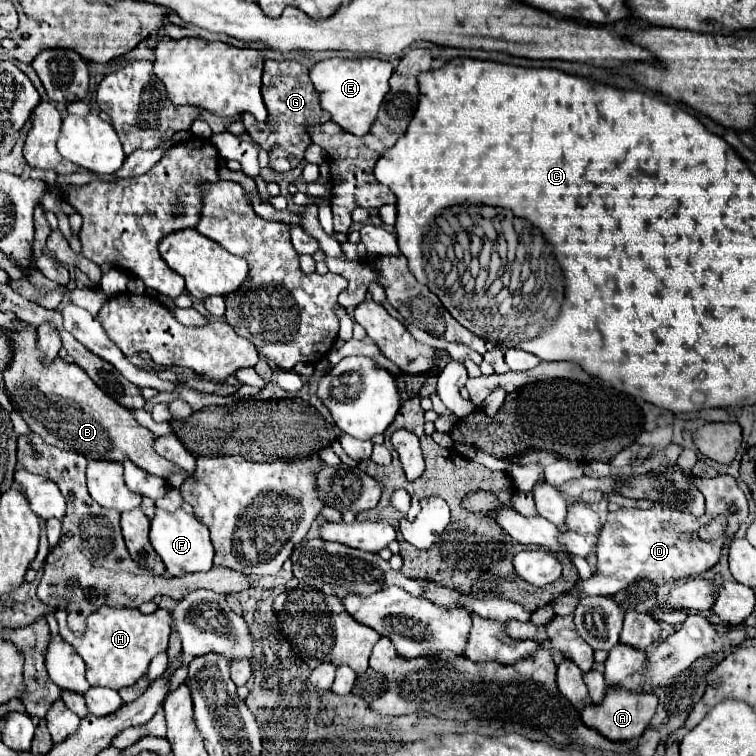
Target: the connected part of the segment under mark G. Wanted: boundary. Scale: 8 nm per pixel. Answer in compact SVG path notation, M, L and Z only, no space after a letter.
M266 61L262 77L262 97L268 109L268 119L260 123L252 119L252 115L242 115L240 121L252 141L268 151L268 167L276 173L284 173L294 169L304 159L304 151L312 143L306 129L318 123L326 123L330 115L320 107L320 99L310 83L308 69L298 61Z

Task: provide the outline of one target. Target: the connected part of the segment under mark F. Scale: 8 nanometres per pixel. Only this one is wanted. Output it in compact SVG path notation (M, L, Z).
M156 509L156 515L154 515L152 527L150 527L150 543L154 545L156 553L162 557L166 571L174 577L212 569L214 549L210 543L208 527L202 521L198 521L194 515L184 513L182 509L176 509L176 511Z

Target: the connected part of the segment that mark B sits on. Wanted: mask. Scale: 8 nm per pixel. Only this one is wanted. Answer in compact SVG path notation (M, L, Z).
M14 319L12 327L2 329L6 329L12 347L12 359L4 369L6 395L12 405L16 403L16 409L28 423L30 431L40 435L48 445L82 453L88 461L130 459L150 475L164 479L168 473L178 471L152 449L152 433L142 427L126 407L108 397L76 363L66 363L60 357L46 361L38 349L38 335L32 325Z

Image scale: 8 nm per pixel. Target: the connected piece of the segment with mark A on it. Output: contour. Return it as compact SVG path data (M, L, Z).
M608 687L602 705L588 703L588 705L584 705L580 715L588 727L600 731L604 737L608 737L612 741L624 741L624 739L640 737L640 733L644 733L644 729L648 727L654 711L656 711L656 705L658 705L658 697L654 693L636 693L636 691L628 691L628 689L610 689Z

